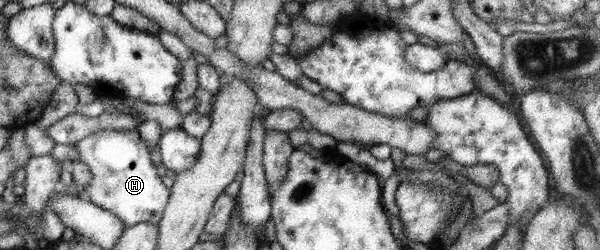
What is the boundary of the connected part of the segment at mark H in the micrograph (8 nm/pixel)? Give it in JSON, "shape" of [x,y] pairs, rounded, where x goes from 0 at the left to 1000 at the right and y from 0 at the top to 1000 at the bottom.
{"shape":[[[168,520],[135,552],[122,580],[130,604],[127,640],[108,644],[100,696],[102,756],[123,748],[120,672],[125,656],[147,664],[153,716],[143,736],[148,804],[198,868],[208,912],[248,888],[263,900],[283,796],[280,752],[252,644],[250,592],[225,520]]]}

